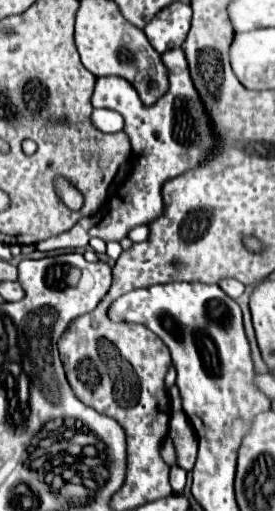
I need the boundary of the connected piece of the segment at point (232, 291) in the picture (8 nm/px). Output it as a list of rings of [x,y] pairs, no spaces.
[[[221,279],[221,281],[219,281],[219,287],[221,287],[231,299],[237,299],[237,297],[245,291],[245,285],[239,283],[239,281],[235,281],[235,279]]]

